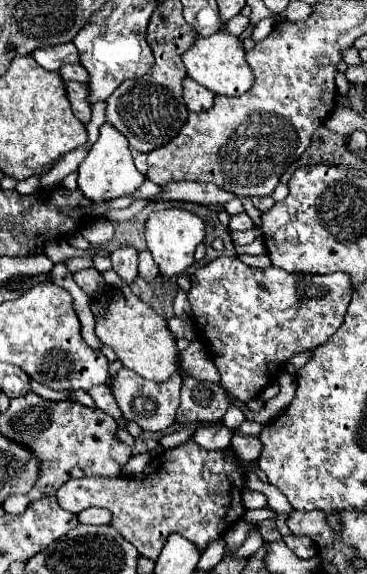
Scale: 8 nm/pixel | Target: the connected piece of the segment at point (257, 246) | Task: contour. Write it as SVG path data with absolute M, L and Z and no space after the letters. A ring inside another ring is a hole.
M259 237L247 246L235 247L235 250L238 255L260 255L266 253L266 246L263 237Z

